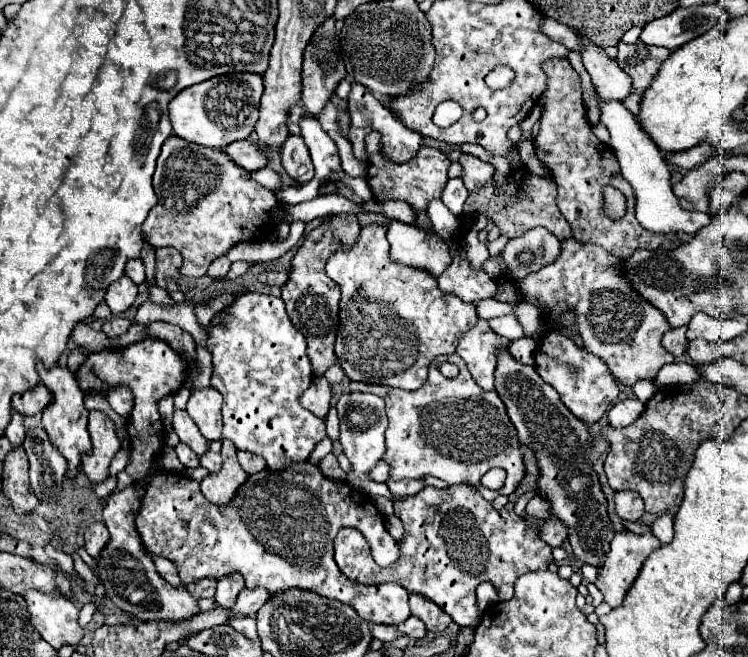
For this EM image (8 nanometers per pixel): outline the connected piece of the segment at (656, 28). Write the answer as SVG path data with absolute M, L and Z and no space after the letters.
M720 1L692 5L686 9L676 9L674 13L644 25L640 41L674 51L684 43L692 41L694 37L710 31L714 25L726 23L730 19L732 19L730 13Z

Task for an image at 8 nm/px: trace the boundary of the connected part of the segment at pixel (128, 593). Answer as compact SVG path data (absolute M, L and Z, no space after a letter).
M132 483L120 493L108 497L104 507L104 523L110 531L110 541L100 555L96 575L106 585L108 599L124 613L136 617L138 621L158 621L158 619L172 621L172 623L188 621L200 611L196 599L184 587L172 587L156 573L156 567L150 555L146 555L140 535L136 531L134 519L138 515L144 491L146 491L146 483Z

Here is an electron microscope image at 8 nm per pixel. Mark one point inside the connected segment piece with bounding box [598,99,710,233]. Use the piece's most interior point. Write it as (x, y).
(658, 210)

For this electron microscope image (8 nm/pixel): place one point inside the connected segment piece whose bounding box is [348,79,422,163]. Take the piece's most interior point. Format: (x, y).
(399, 144)

